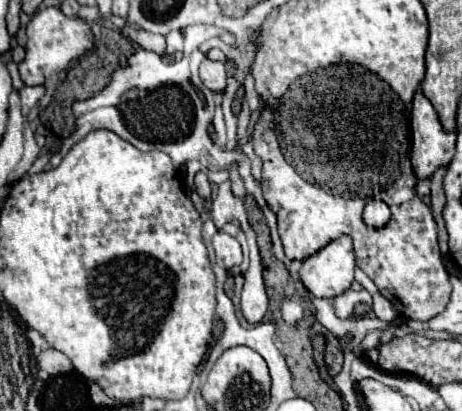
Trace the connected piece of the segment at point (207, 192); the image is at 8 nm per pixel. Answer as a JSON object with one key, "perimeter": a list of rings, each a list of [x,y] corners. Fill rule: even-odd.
{"perimeter":[[[199,172],[195,176],[195,188],[197,188],[197,194],[203,200],[211,200],[211,186],[209,186],[209,180],[207,180],[207,174],[205,172]]]}

